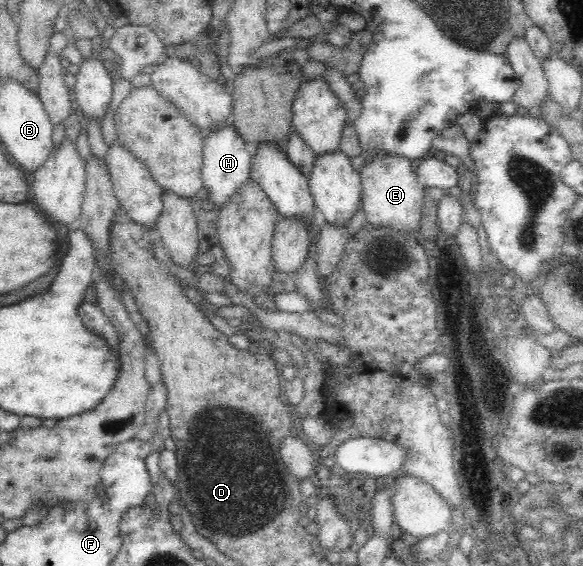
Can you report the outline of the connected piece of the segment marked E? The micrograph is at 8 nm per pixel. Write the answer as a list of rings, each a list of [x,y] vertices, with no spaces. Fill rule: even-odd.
[[[382,154],[382,155],[376,155],[375,158],[366,158],[371,159],[371,161],[368,161],[364,165],[364,169],[361,173],[361,207],[362,211],[364,211],[364,215],[366,215],[366,222],[369,224],[369,226],[372,226],[376,229],[379,229],[380,227],[388,227],[390,229],[394,229],[396,231],[404,231],[404,233],[412,233],[416,232],[419,228],[419,222],[420,222],[420,212],[422,210],[422,197],[424,194],[423,188],[418,185],[417,182],[417,175],[415,174],[415,162],[411,161],[408,158],[404,158],[400,155],[392,155],[392,154]]]

